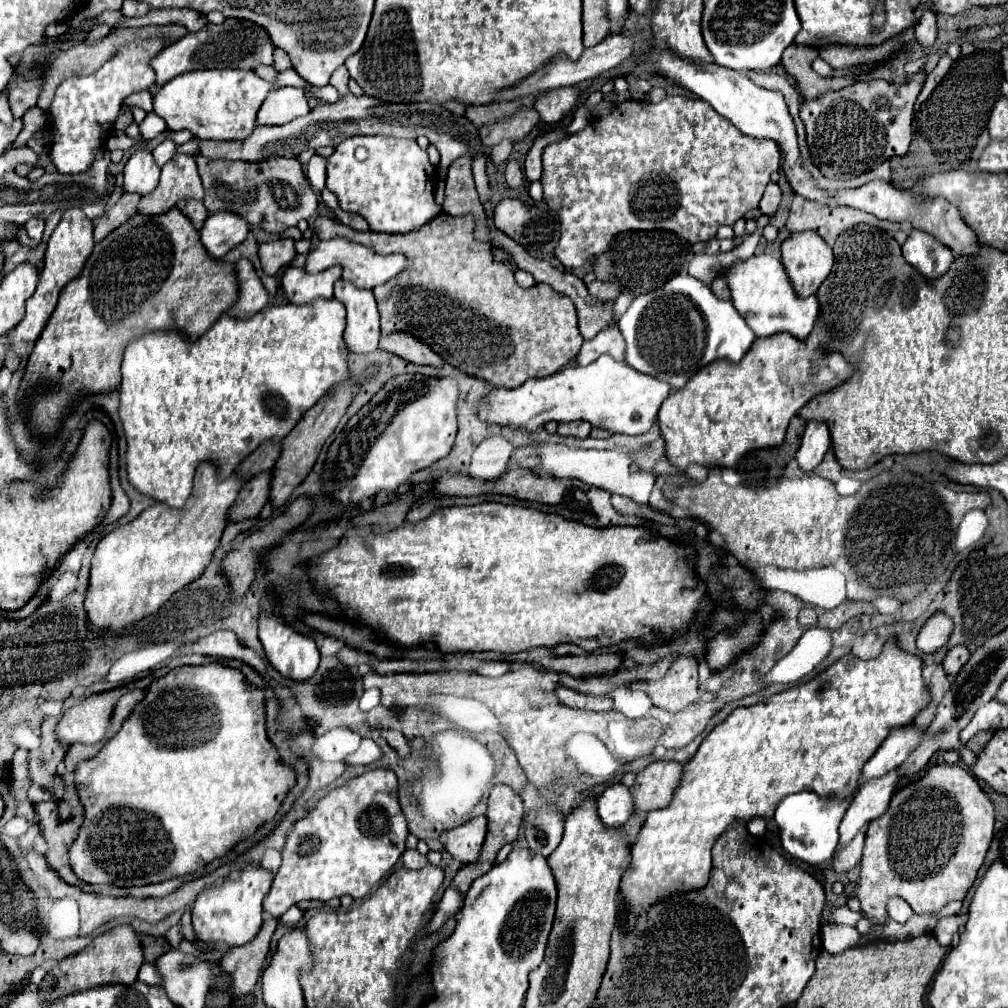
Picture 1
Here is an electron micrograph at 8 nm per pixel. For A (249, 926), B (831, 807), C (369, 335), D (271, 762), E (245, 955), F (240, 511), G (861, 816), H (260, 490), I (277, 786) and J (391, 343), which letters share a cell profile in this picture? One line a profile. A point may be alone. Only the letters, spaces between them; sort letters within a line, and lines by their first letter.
A
B
C
D I
E
F H
G
J

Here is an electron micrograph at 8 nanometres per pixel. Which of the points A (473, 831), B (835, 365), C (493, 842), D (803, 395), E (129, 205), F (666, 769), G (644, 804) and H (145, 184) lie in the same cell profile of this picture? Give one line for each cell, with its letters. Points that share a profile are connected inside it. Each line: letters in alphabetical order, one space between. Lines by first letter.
A
B D
C
E
F G
H

